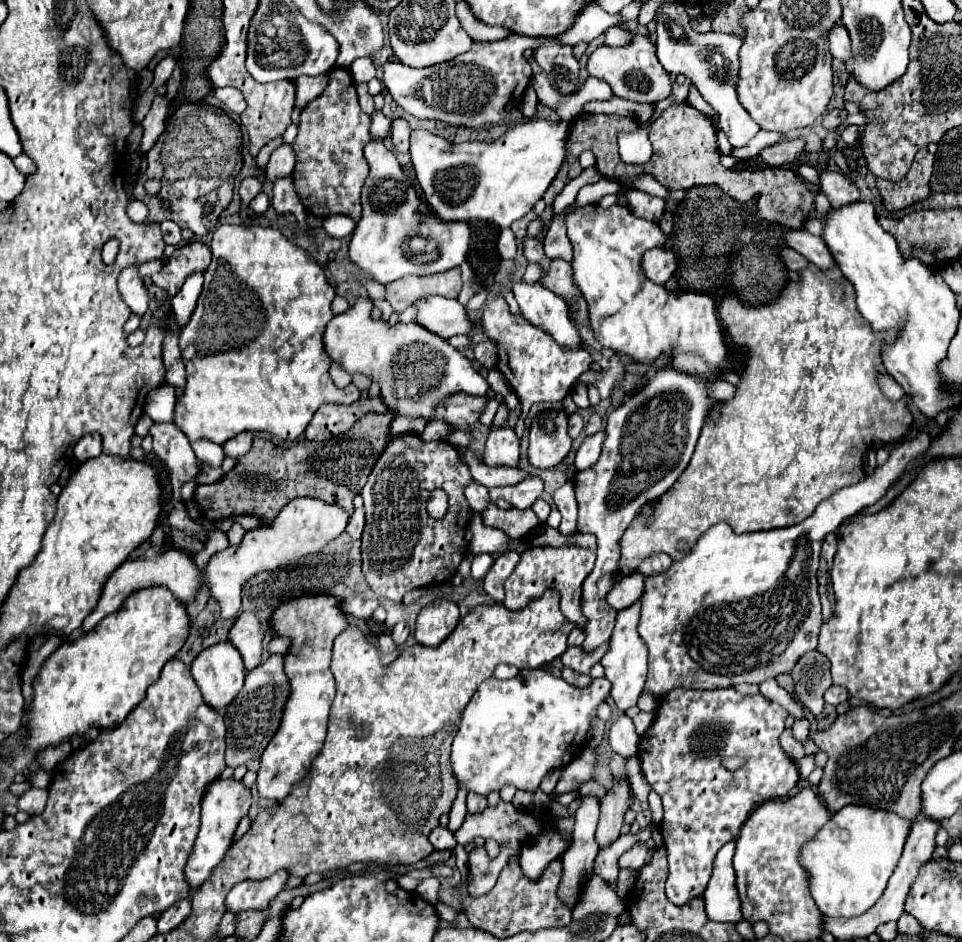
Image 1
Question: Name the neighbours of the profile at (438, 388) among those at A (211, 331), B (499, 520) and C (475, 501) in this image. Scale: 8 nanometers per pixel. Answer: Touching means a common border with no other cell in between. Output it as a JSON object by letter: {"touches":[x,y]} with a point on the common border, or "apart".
{"A":{"touches":[323,340]},"B":"apart","C":"apart"}

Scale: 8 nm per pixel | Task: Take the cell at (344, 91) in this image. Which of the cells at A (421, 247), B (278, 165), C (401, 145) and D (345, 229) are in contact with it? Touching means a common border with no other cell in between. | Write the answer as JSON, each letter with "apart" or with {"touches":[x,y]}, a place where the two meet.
{"A":{"touches":[364,181]},"B":{"touches":[295,159]},"C":"apart","D":{"touches":[344,214]}}

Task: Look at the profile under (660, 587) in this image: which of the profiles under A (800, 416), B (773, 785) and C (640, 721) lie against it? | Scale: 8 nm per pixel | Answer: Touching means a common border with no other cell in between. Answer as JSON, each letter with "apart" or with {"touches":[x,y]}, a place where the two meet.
{"A":{"touches":[765,530]},"B":{"touches":[695,689]},"C":"apart"}

